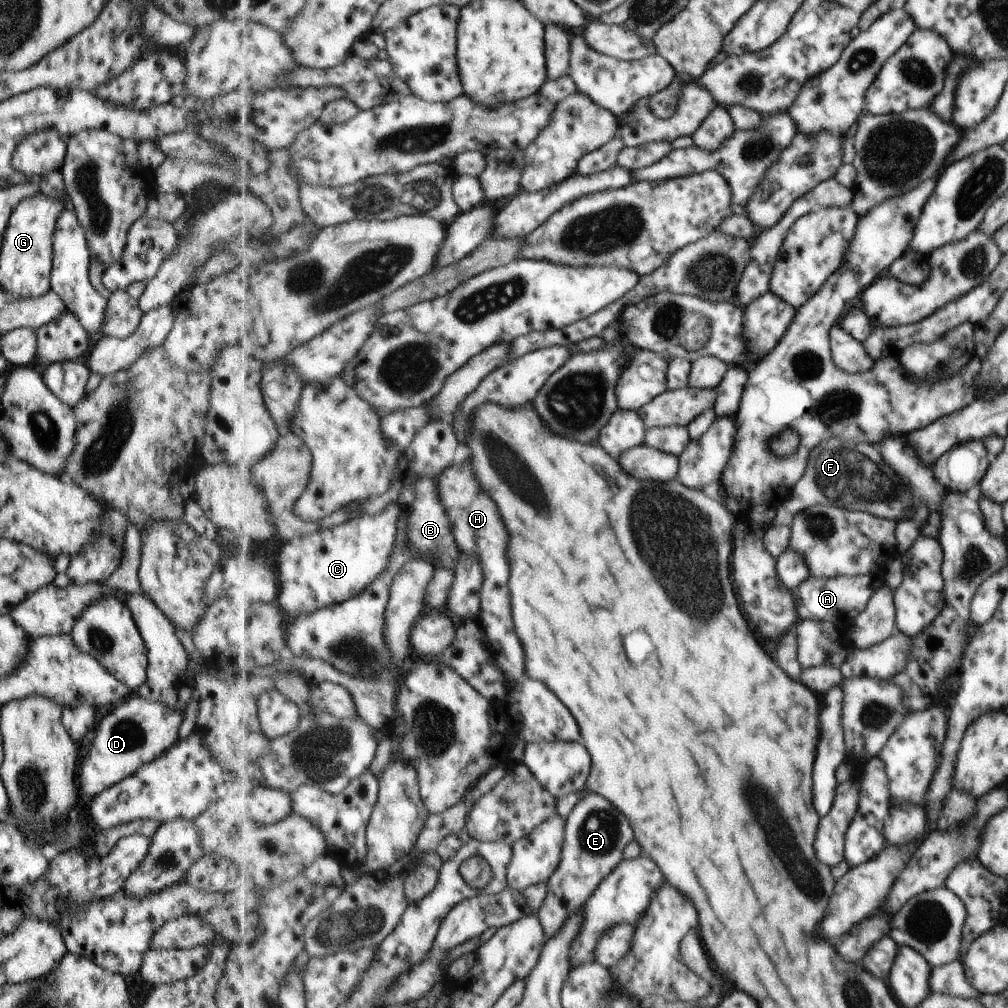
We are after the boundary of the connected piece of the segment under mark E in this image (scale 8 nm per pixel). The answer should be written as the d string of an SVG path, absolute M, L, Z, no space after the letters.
M591 793L573 808L567 817L566 841L562 861L558 871L547 882L547 895L538 912L542 925L550 939L555 936L575 915L581 912L584 904L598 890L598 886L619 866L623 860L623 850L635 840L633 828L623 812L619 812L607 798L599 793Z

